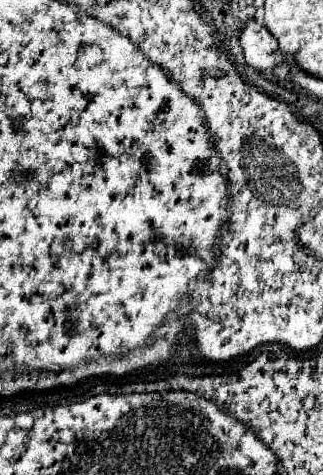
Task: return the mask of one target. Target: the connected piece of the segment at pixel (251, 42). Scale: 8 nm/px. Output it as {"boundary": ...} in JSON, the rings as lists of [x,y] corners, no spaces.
{"boundary":[[[250,20],[240,34],[240,44],[246,56],[246,62],[260,72],[272,72],[284,62],[284,56],[278,48],[276,38],[256,20]]]}

